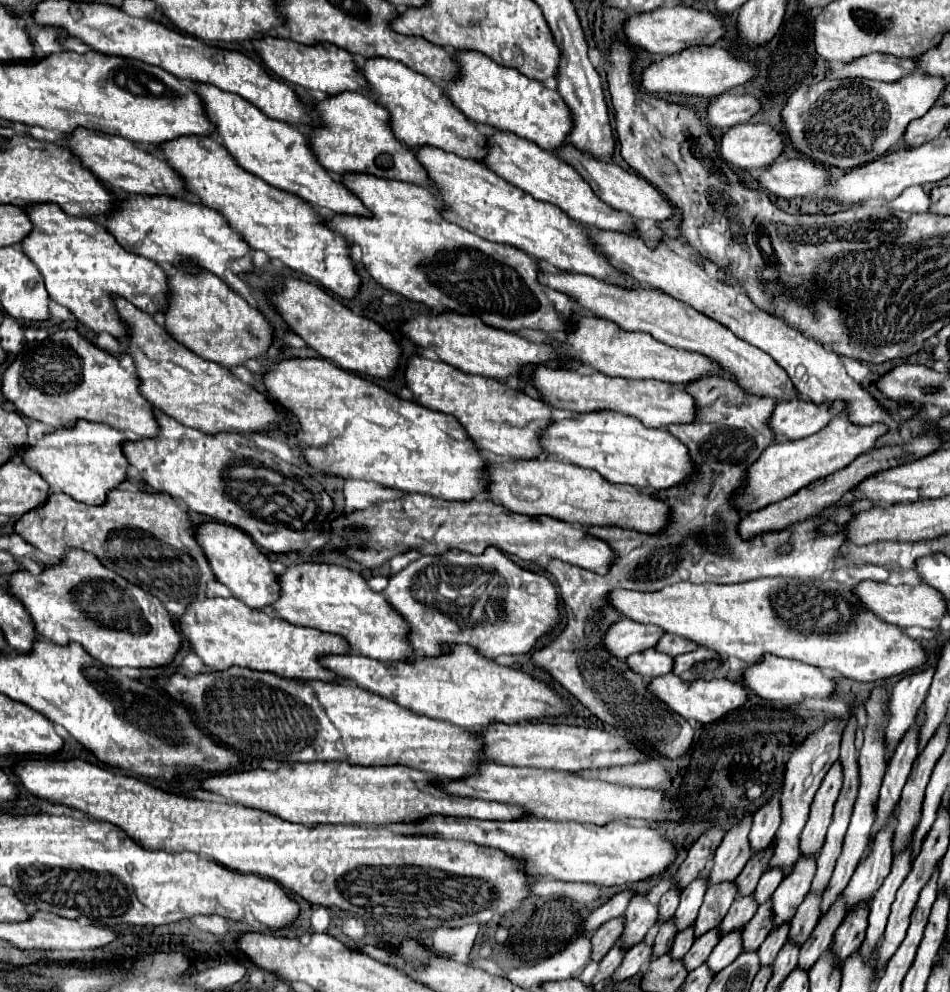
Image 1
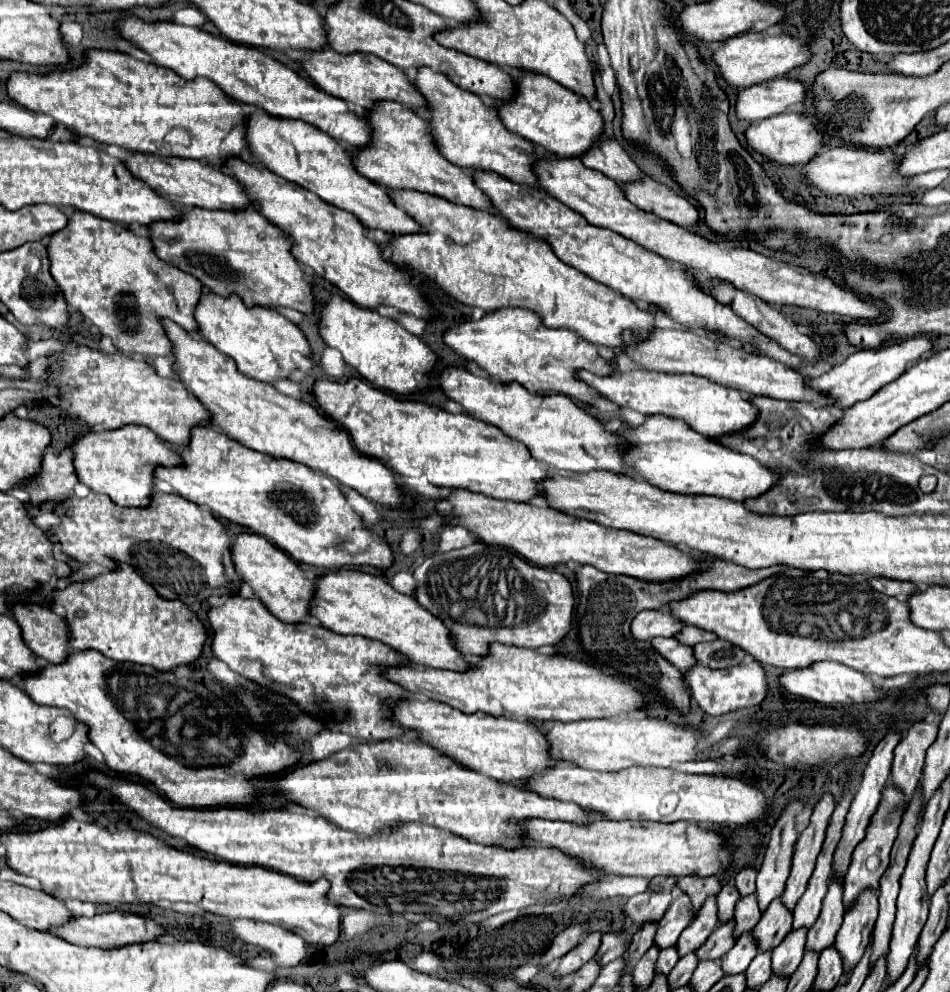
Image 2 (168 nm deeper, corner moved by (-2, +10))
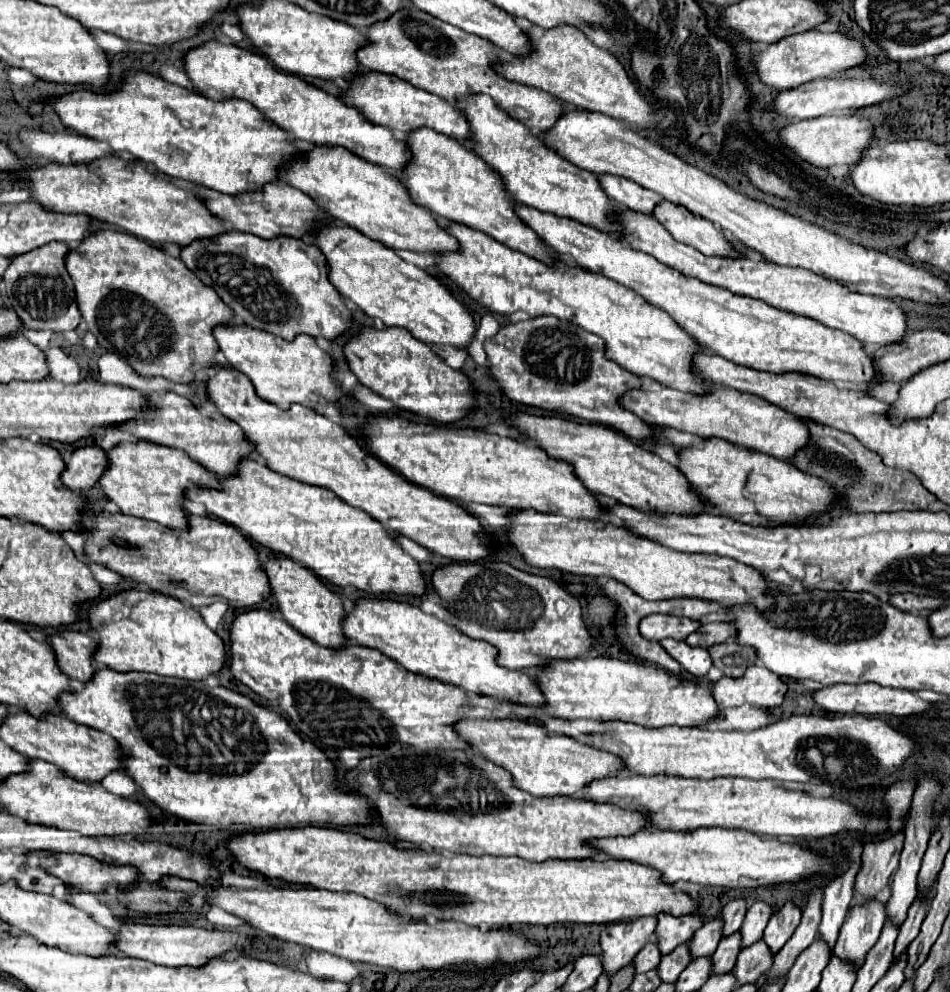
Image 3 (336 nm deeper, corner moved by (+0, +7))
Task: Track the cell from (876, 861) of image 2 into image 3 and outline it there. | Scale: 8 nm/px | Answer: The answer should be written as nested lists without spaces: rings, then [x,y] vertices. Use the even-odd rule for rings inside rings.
[[[878,900],[850,908],[848,918],[840,930],[834,954],[844,962],[850,962],[860,968],[868,950],[874,946],[874,942],[878,942],[878,934],[882,932],[884,920],[884,904],[880,904]]]

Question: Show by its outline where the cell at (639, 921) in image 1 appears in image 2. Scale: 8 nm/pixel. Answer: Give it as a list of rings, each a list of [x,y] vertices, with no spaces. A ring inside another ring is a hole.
[[[608,931],[602,937],[602,945],[596,953],[596,957],[602,961],[602,965],[614,961],[616,957],[624,955],[624,951],[628,951],[628,943],[630,943],[632,933],[630,931]]]

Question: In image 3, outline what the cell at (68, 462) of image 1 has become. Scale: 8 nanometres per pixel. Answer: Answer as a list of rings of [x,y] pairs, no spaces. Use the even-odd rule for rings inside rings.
[[[122,442],[108,452],[108,462],[110,466],[100,478],[108,500],[116,502],[124,514],[154,520],[176,530],[186,530],[188,514],[184,512],[182,500],[188,488],[220,488],[218,476],[194,462],[186,452],[152,442]]]

